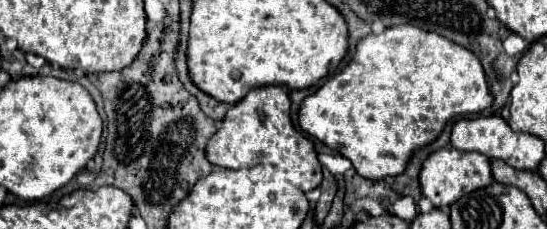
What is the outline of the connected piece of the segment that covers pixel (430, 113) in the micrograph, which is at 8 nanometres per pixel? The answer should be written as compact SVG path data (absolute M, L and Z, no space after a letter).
M393 25L379 35L371 33L359 39L347 67L301 101L299 125L305 133L347 157L361 177L385 179L401 175L413 151L435 141L449 119L479 113L491 103L485 71L475 53L419 27Z

